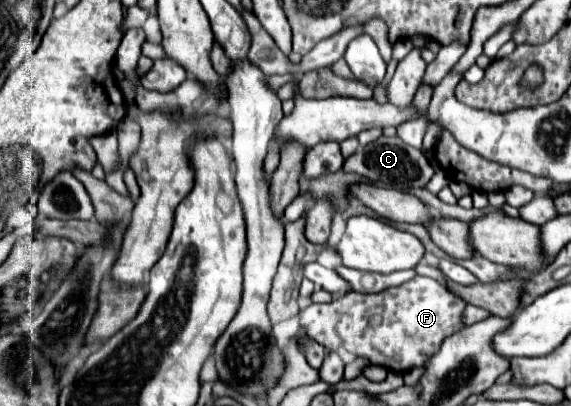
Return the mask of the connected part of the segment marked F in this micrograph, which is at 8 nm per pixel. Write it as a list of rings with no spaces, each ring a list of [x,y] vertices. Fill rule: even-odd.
[[[416,276],[414,280],[396,288],[386,288],[384,292],[332,294],[331,302],[310,304],[304,308],[300,312],[300,326],[306,328],[308,336],[326,350],[342,346],[356,356],[368,358],[372,364],[404,374],[414,366],[422,366],[424,360],[440,348],[444,336],[464,328],[464,308],[464,300],[452,296],[440,282]],[[372,322],[377,323],[372,325]]]

